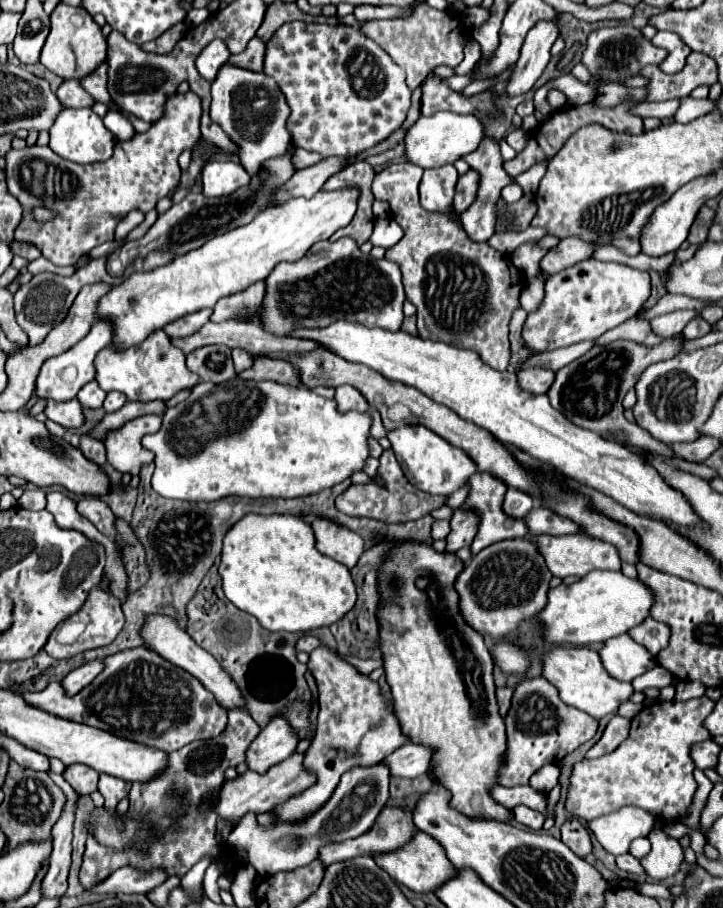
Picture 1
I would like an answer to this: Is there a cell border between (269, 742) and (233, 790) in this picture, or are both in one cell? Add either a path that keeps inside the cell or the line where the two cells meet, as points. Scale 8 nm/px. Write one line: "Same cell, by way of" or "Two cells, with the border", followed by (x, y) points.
Two cells, with the border (248, 770), (263, 775), (274, 765), (295, 754)

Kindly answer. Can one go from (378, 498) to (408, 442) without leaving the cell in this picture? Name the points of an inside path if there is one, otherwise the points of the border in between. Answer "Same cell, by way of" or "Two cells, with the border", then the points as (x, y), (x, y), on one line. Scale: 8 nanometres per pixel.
Two cells, with the border (392, 448), (398, 463), (402, 466), (404, 475), (416, 489), (425, 491), (430, 495), (447, 498)

